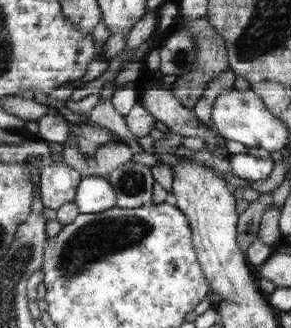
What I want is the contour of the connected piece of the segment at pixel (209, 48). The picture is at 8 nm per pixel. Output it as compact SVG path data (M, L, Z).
M206 17L196 19L193 23L187 23L187 25L177 21L176 24L178 25L178 27L175 27L176 30L190 30L196 38L196 65L193 70L186 72L182 77L176 78L172 87L173 94L177 97L177 100L189 110L192 110L197 101L203 96L209 82L217 78L218 74L221 74L230 66L227 58L226 40L220 34L217 34L217 31Z

